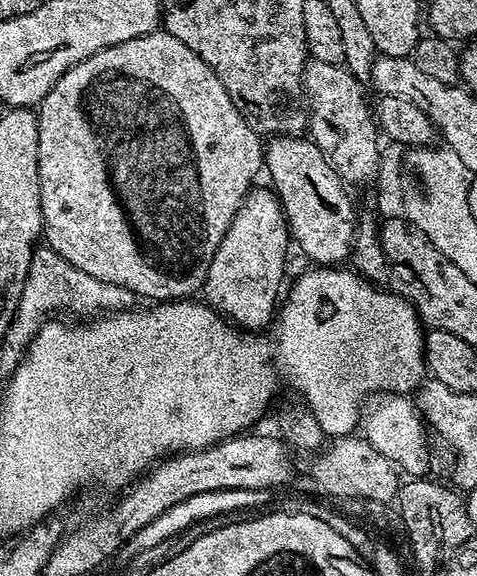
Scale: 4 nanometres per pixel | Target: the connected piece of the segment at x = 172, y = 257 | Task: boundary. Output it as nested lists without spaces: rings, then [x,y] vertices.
[[[159,28],[150,34],[124,40],[115,46],[105,46],[100,52],[88,56],[56,80],[56,84],[36,107],[38,116],[38,167],[40,168],[40,208],[44,238],[49,249],[54,250],[68,264],[80,268],[88,276],[130,291],[131,295],[154,298],[155,303],[186,300],[197,295],[208,276],[208,264],[218,251],[220,240],[228,232],[240,204],[255,185],[258,170],[264,166],[264,142],[240,116],[232,96],[220,84],[216,72],[176,36]]]

